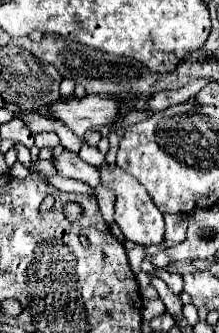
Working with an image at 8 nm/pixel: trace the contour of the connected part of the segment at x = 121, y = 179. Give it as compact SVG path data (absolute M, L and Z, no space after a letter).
M101 165L97 169L101 175L101 185L105 185L107 189L115 193L115 223L123 231L125 239L137 245L147 245L147 247L163 243L163 233L165 233L163 215L151 201L147 189L143 189L143 185L135 181L135 177L131 177L129 173L123 173L123 169L119 169L117 165Z

